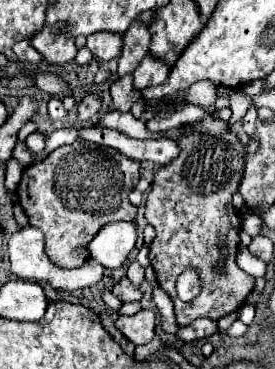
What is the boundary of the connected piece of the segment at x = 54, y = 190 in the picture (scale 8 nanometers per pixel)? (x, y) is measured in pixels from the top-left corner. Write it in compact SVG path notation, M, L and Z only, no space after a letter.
M75 140L69 146L61 146L53 150L43 162L31 164L23 170L23 178L19 182L17 194L19 204L29 216L31 226L39 228L45 236L45 254L59 268L77 268L85 262L85 244L109 222L117 220L135 220L137 208L129 202L127 194L135 188L139 180L139 162L123 156L117 150L101 148L87 140Z

